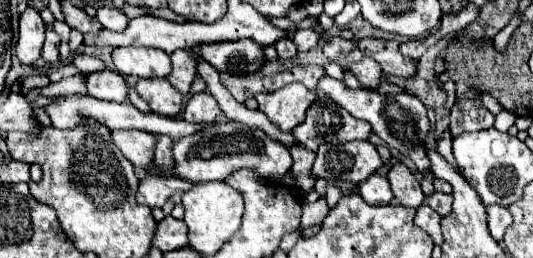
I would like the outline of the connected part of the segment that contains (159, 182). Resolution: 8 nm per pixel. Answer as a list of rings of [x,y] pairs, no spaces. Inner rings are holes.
[[[144,177],[140,181],[136,201],[140,205],[148,205],[150,209],[162,207],[174,191],[186,191],[194,185],[189,181],[174,181],[174,177]]]

